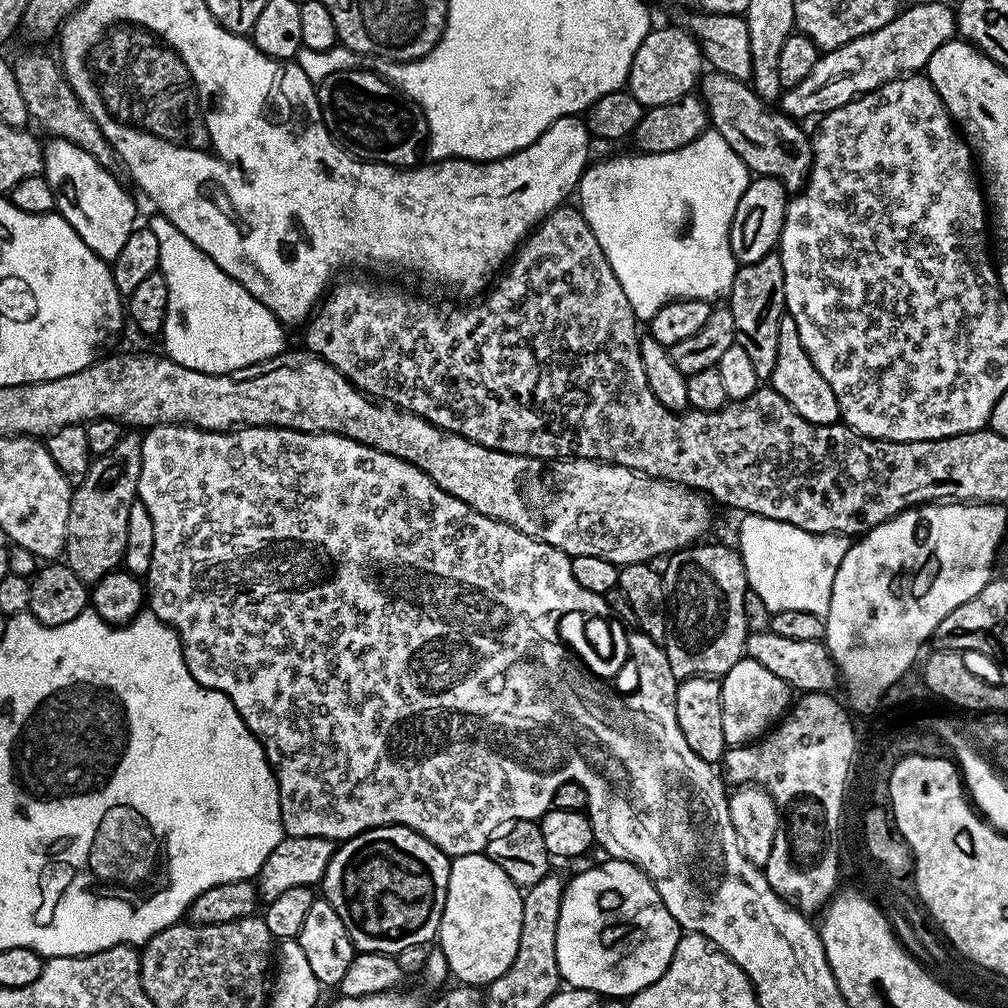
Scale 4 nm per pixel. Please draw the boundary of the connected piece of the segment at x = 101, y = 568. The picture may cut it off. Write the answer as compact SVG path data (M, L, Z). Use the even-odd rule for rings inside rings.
M125 431L114 450L93 459L86 478L75 485L70 502L70 518L66 518L66 542L62 553L67 564L86 585L97 584L106 574L117 571L124 563L126 521L130 506L138 498L138 482L142 474L142 436L139 431Z

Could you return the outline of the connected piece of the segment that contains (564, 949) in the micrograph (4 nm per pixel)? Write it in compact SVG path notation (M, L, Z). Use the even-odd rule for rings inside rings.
M625 860L605 861L564 885L558 914L558 970L569 988L594 991L600 998L631 998L662 978L682 929L645 872Z

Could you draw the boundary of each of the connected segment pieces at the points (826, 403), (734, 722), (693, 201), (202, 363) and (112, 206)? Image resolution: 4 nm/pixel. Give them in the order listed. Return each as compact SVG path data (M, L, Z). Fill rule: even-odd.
M785 314L778 326L778 362L774 362L774 374L770 386L786 402L790 402L793 412L798 413L811 424L835 424L840 420L838 398L834 398L834 390L830 390L830 382L818 374L814 362L810 362L810 354L806 354L806 346L802 346L802 338L798 338L798 326L794 318Z
M748 657L739 660L721 679L722 728L731 747L751 743L759 739L789 709L792 689L775 677L766 666L759 665Z
M714 130L702 133L682 150L635 155L616 156L585 168L578 207L590 222L590 230L594 230L594 238L598 238L598 246L602 246L637 321L651 322L654 314L672 300L716 302L719 296L727 297L738 267L730 246L732 219L750 179L742 158Z
M153 215L153 220L148 220L146 227L154 230L158 238L158 254L160 266L158 271L166 278L168 287L168 309L166 322L162 333L164 340L163 351L174 362L184 364L190 370L198 370L206 374L228 374L255 364L261 364L285 351L284 332L285 325L281 324L276 316L258 302L258 298L250 295L234 278L223 272L212 259L204 253L186 234L182 234L164 216Z
M52 138L43 145L45 180L54 190L55 211L63 216L70 226L98 254L109 262L118 258L126 238L130 238L136 220L136 204L128 197L128 192L115 180L113 173L103 168L99 162L80 149L74 142Z

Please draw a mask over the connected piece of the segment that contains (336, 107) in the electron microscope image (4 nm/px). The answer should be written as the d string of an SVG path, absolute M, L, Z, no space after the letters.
M360 71L339 72L319 81L320 109L330 134L361 160L390 164L393 168L415 165L428 143L424 111L393 88L383 75Z

